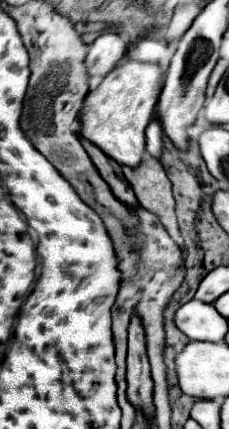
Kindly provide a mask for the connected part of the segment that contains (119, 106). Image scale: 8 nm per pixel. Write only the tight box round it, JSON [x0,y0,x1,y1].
[76,62,164,168]

